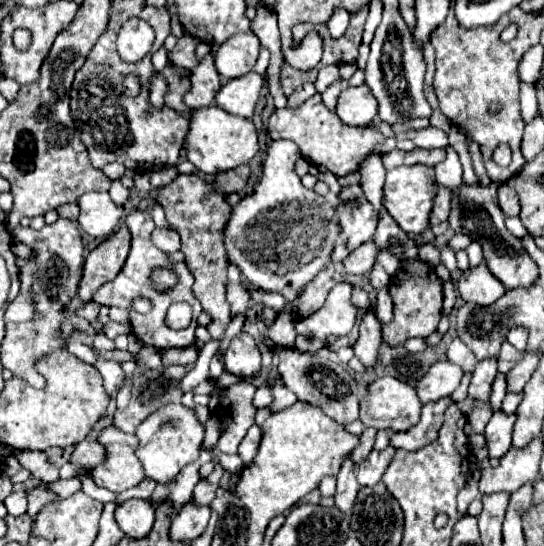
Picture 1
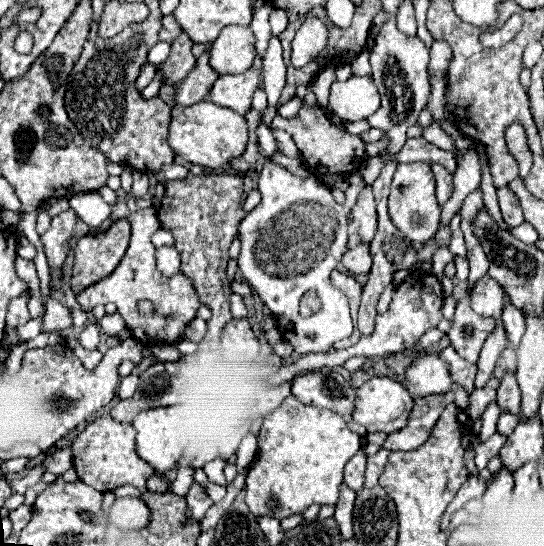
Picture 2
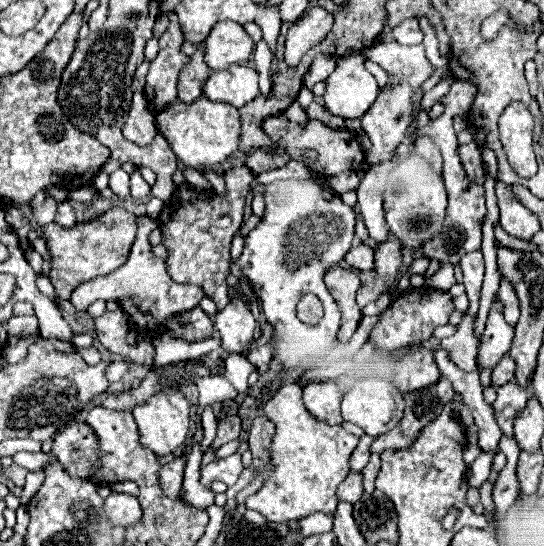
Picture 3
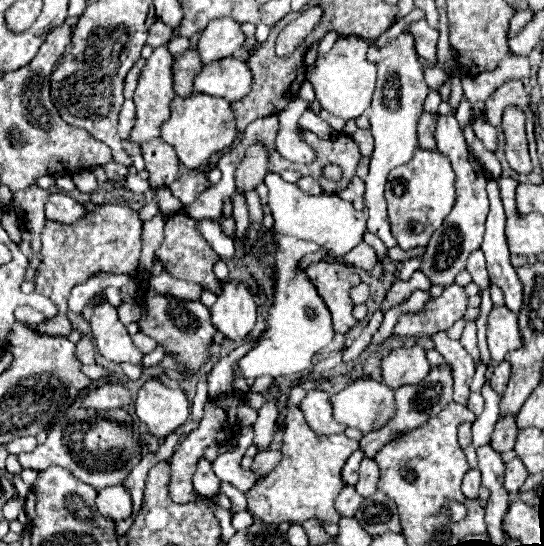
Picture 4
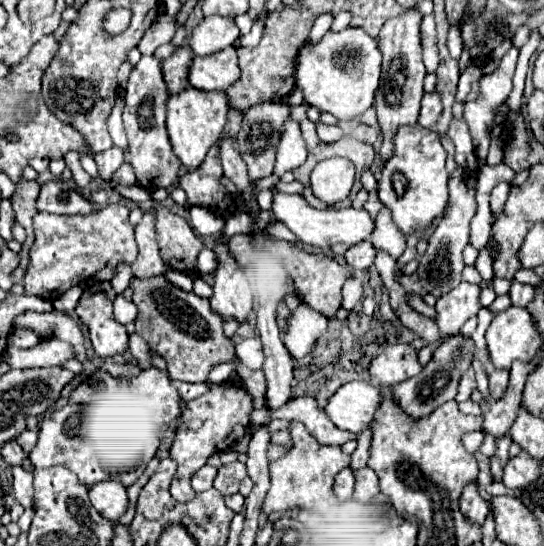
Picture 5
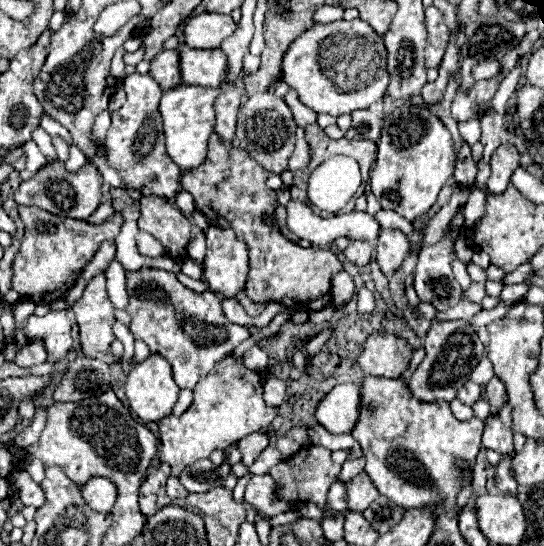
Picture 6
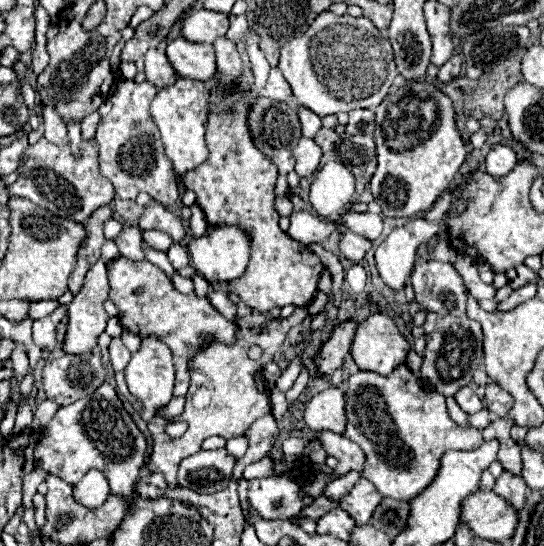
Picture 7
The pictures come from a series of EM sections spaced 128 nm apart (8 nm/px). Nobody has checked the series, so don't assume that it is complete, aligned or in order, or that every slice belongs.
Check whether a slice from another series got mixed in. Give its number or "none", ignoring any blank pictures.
none

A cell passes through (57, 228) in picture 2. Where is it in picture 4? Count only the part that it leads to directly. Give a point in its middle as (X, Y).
(61, 208)

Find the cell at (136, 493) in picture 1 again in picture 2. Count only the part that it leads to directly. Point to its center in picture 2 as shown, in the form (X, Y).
(157, 484)

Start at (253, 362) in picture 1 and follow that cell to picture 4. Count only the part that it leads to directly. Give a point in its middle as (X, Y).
(234, 314)

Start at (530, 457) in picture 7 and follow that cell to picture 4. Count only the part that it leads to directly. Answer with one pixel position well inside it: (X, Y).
(516, 474)

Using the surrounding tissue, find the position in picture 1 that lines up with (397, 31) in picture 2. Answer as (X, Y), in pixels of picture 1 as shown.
(397, 31)

